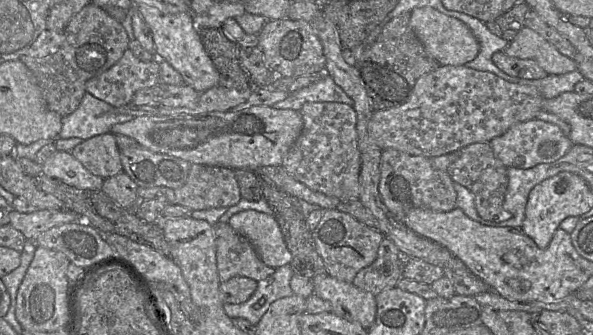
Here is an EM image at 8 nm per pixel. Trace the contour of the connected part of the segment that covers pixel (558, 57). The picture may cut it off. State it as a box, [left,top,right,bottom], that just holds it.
[503,26,577,75]

